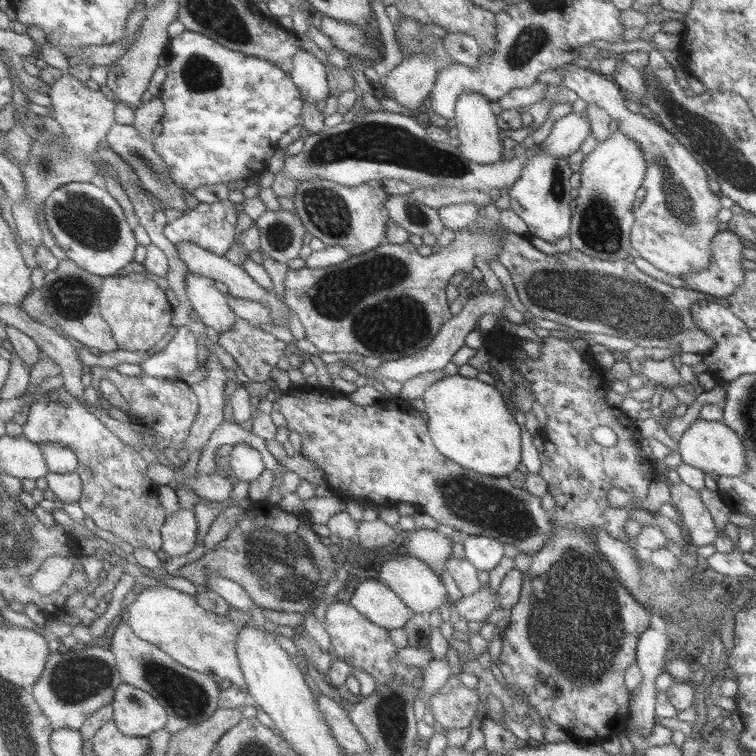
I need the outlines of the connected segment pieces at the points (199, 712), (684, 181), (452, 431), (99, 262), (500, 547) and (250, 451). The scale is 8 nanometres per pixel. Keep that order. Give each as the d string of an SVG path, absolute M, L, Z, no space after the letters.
M127 618L119 623L110 648L119 658L125 682L150 692L169 710L171 719L166 730L170 734L200 724L220 710L222 689L218 680L180 664L164 649L138 636Z
M563 65L557 68L562 74L561 84L577 94L578 98L585 100L587 104L598 105L606 109L609 115L620 122L618 131L632 137L642 149L646 159L647 171L643 180L643 187L647 193L638 208L632 209L634 214L634 226L630 233L631 247L638 251L638 256L648 261L651 265L659 268L663 273L679 276L687 272L694 272L708 266L710 260L711 240L724 226L717 216L721 209L721 196L713 192L708 186L708 175L703 165L696 157L679 141L668 132L648 113L632 113L626 108L626 100L622 99L622 92L610 77L601 75L600 72L592 72L589 68L577 68L574 65Z
M445 376L424 391L428 432L435 447L462 468L488 477L508 477L521 469L521 432L514 411L495 385L464 377Z
M93 183L67 184L47 198L45 215L69 258L80 268L104 277L120 275L131 268L140 244L124 214L124 208L106 186L100 188Z
M472 536L463 542L465 560L480 571L490 572L504 558L504 544L490 536Z
M240 444L231 452L231 468L238 482L252 482L264 475L267 471L262 452L248 444Z

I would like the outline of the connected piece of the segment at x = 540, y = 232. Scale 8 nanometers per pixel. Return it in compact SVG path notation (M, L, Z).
M539 150L525 165L523 173L509 190L510 210L528 226L529 236L538 236L546 242L556 243L570 234L574 196L570 176L572 170L567 158L554 158Z

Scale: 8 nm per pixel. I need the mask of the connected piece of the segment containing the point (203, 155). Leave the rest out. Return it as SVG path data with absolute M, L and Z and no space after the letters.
M185 30L181 35L171 39L171 47L168 52L167 79L161 89L161 95L165 102L166 112L161 120L164 129L163 133L157 137L153 145L160 153L160 156L167 162L171 175L174 180L188 190L194 193L197 188L207 187L214 184L230 184L242 178L252 178L252 176L263 176L268 172L270 160L280 149L280 140L298 124L304 124L304 105L305 100L299 86L295 84L290 73L284 71L280 66L268 60L260 59L256 56L248 56L243 52L236 52L226 48L220 41L206 36L204 33Z

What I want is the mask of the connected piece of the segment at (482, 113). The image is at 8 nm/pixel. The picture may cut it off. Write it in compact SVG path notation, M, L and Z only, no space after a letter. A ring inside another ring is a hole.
M473 92L461 94L455 106L455 117L453 119L457 122L453 136L458 139L459 151L468 160L475 161L476 164L491 165L503 160L503 157L507 155L498 135L497 116L492 113L490 101L486 96Z

